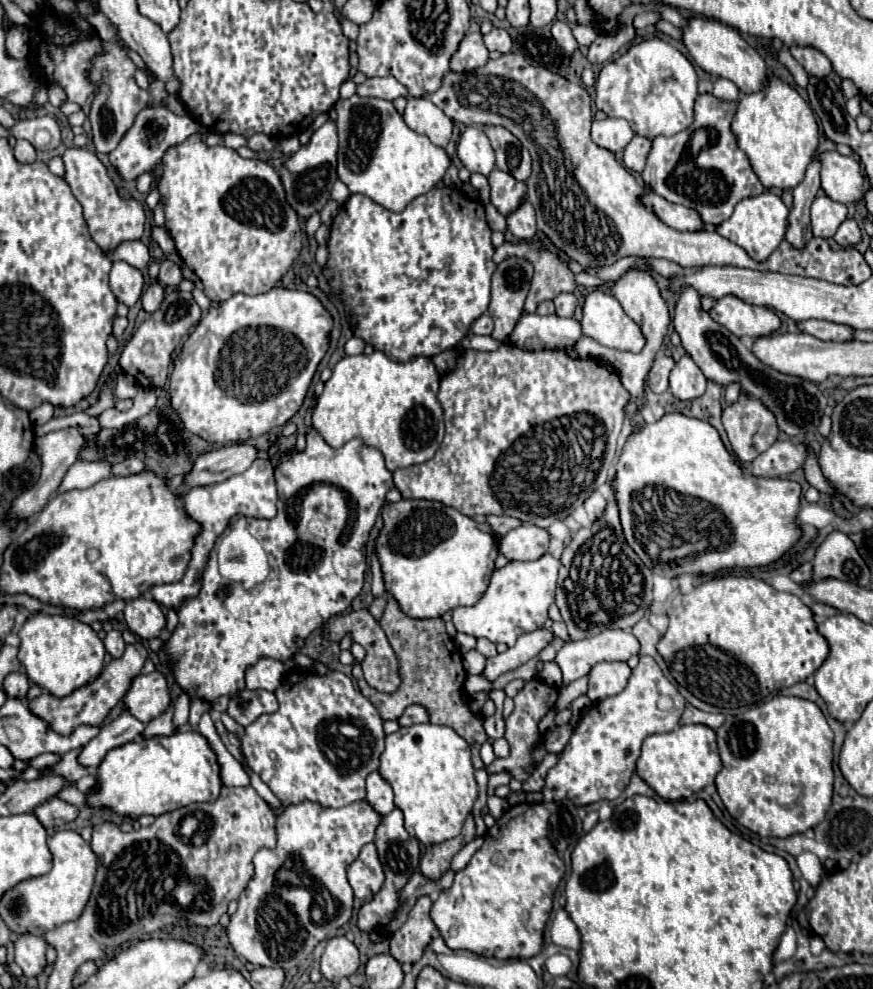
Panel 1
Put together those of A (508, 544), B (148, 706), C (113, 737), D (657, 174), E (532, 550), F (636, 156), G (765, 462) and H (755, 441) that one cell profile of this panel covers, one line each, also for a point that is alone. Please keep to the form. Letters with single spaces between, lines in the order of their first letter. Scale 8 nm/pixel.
A E
B
C
D
F
G
H

